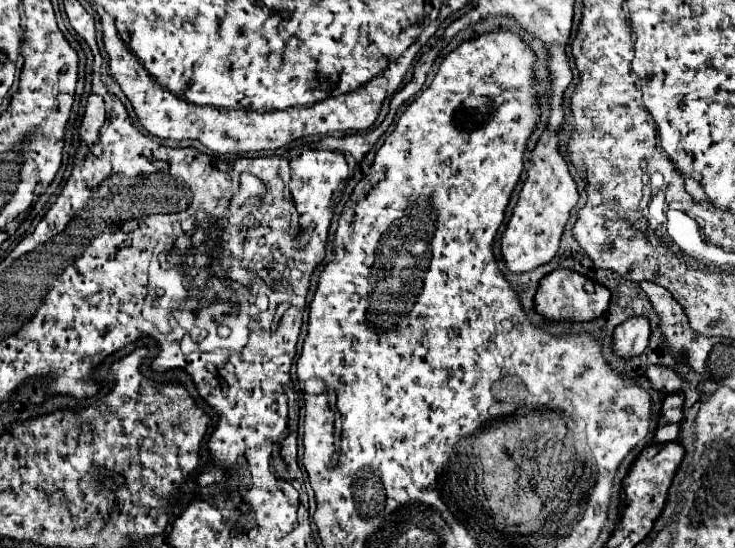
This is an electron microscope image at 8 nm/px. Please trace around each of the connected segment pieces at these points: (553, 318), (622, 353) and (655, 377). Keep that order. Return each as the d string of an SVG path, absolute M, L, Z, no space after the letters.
M557 269L557 271L549 273L547 277L543 277L541 285L537 289L537 295L535 295L535 311L551 323L593 321L593 319L599 319L607 311L607 305L609 305L609 291L605 291L605 287L595 285L593 293L585 293L583 291L583 275L567 271L567 269Z
M645 317L627 319L613 331L613 353L627 361L641 355L649 343L649 333L651 329Z
M651 365L651 367L647 369L647 373L645 373L645 375L647 375L647 379L649 379L651 387L653 387L655 391L659 391L659 393L669 395L669 393L677 393L677 391L681 389L681 383L679 383L677 375L675 375L673 371L665 369L665 367Z

